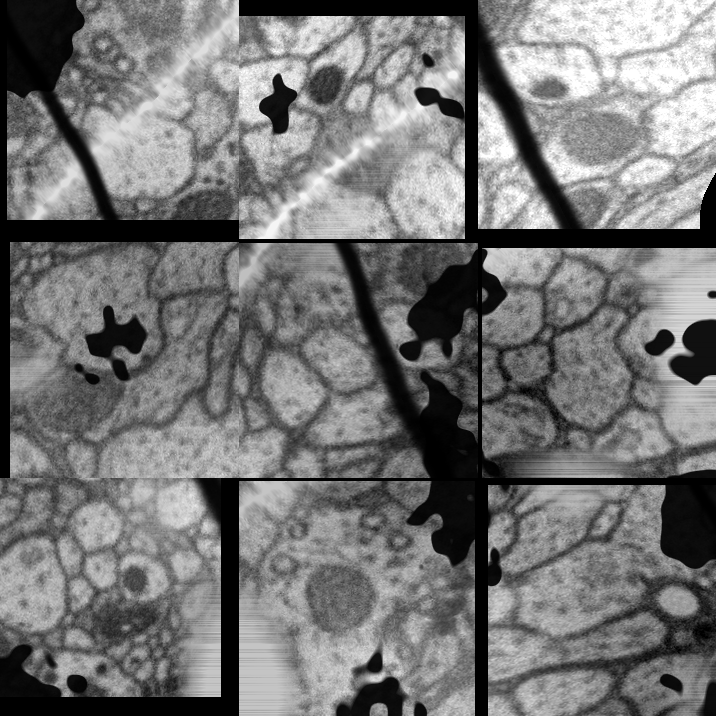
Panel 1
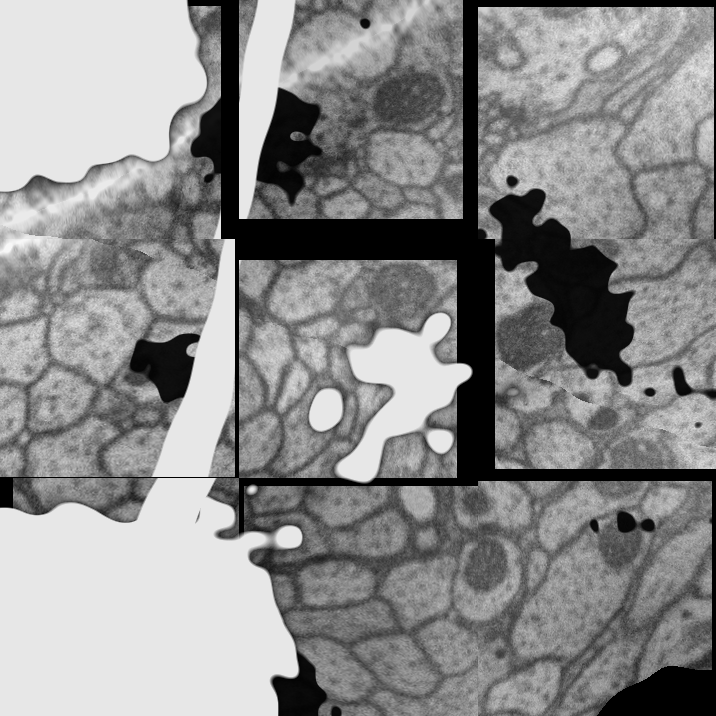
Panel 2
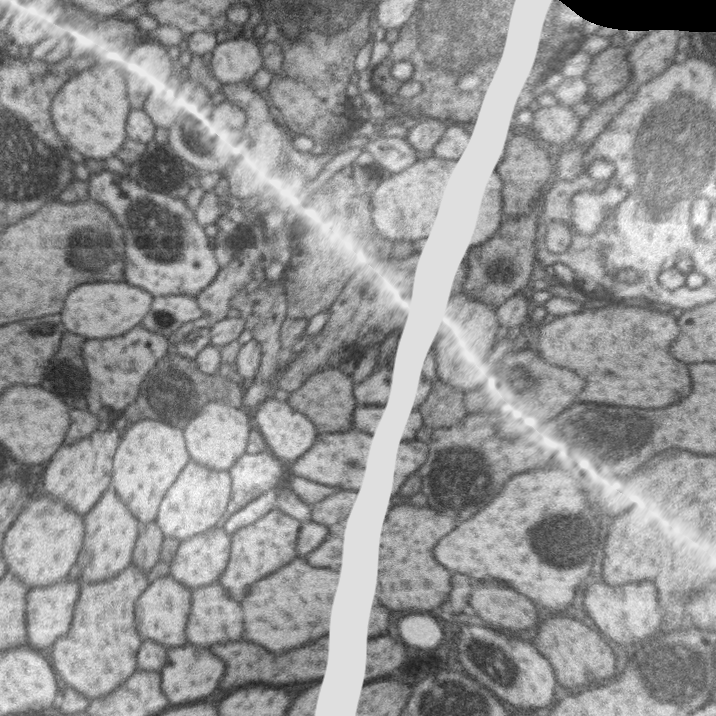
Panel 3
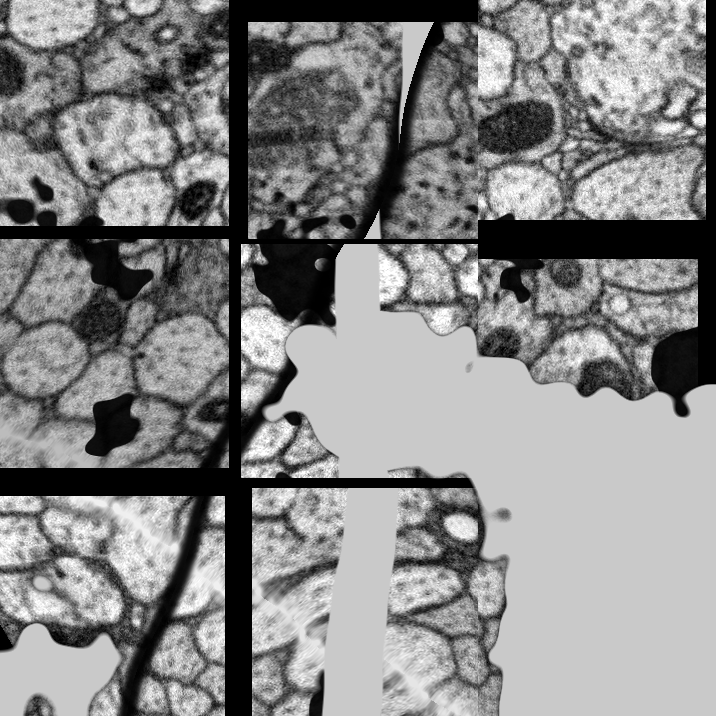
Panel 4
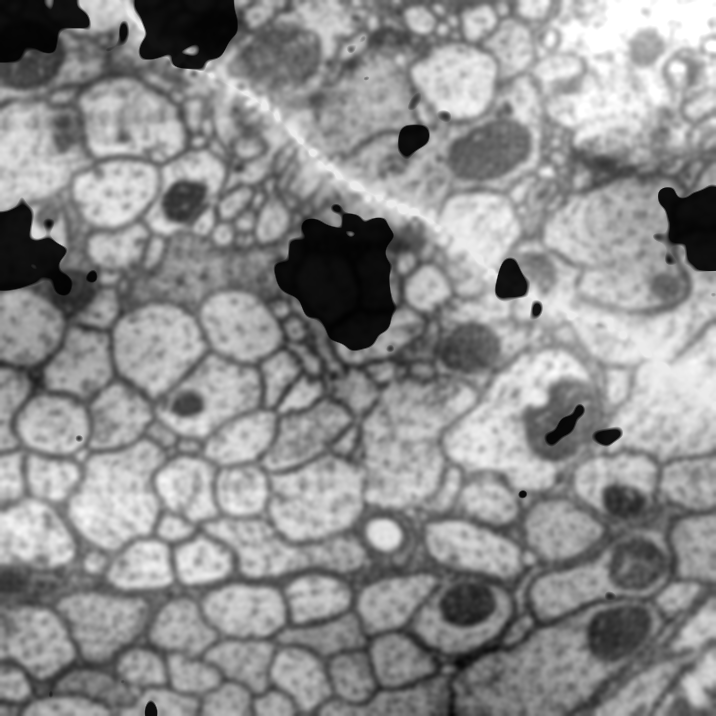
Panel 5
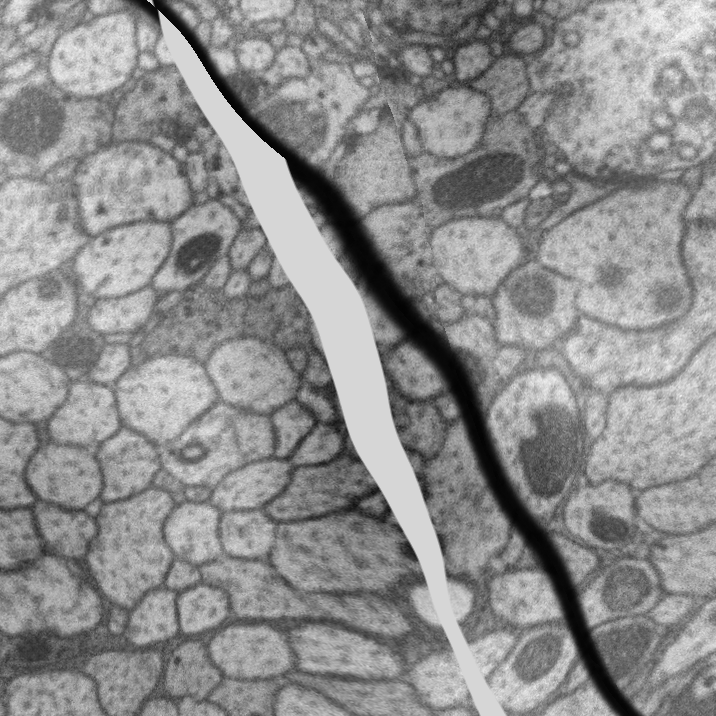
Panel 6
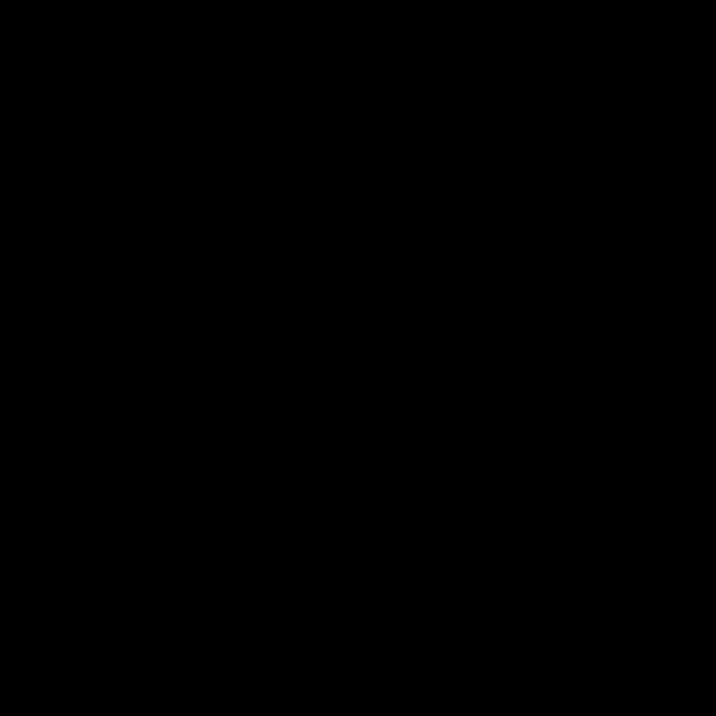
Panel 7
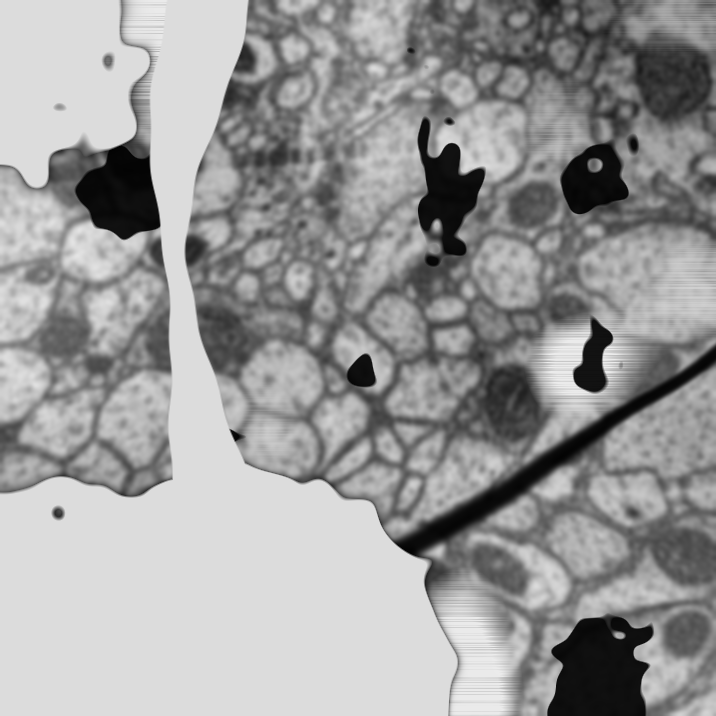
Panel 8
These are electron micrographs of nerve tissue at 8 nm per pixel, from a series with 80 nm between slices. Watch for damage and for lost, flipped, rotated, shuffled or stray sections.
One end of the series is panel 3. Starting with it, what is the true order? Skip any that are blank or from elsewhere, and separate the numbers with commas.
3, 8, 1, 2, 5, 6, 4

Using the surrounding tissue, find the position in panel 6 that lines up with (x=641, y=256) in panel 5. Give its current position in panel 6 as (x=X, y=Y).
(x=646, y=264)

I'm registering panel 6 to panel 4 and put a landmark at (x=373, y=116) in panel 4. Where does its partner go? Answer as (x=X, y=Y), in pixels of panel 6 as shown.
(x=329, y=152)

